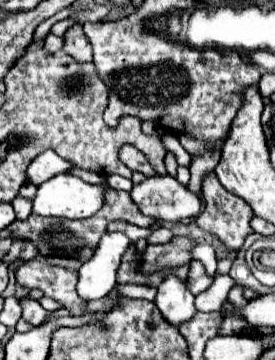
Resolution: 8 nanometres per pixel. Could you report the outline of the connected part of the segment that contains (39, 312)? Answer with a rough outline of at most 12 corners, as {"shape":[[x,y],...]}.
{"shape":[[21,298],[23,320],[39,326],[47,310],[37,300]]}

